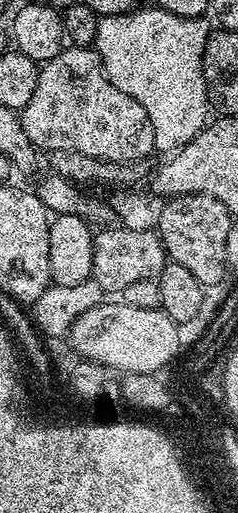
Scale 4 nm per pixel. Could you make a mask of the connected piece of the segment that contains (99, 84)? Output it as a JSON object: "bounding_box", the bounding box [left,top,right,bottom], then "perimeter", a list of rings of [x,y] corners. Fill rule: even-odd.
{"bounding_box":[18,46,156,161],"perimeter":[[[64,46],[57,57],[42,64],[37,89],[33,97],[29,97],[29,103],[18,112],[18,117],[29,141],[36,145],[47,143],[48,152],[80,151],[108,161],[136,161],[156,150],[149,113],[145,113],[145,109],[141,109],[141,105],[129,97],[129,93],[121,93],[121,89],[109,81],[101,57],[91,47]]]}

